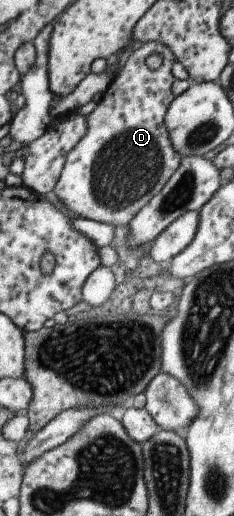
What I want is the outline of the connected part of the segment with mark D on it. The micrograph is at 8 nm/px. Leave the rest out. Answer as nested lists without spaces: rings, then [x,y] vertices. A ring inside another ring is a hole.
[[[153,41],[138,44],[127,52],[110,84],[101,93],[95,108],[86,116],[85,134],[66,154],[64,165],[53,187],[53,194],[69,212],[96,223],[125,226],[154,194],[162,190],[163,184],[179,166],[180,158],[170,145],[170,138],[163,124],[166,108],[174,97],[170,89],[174,79],[170,72],[173,61],[174,56],[169,48]],[[150,54],[161,56],[158,69],[151,70],[145,66],[145,58]]]

